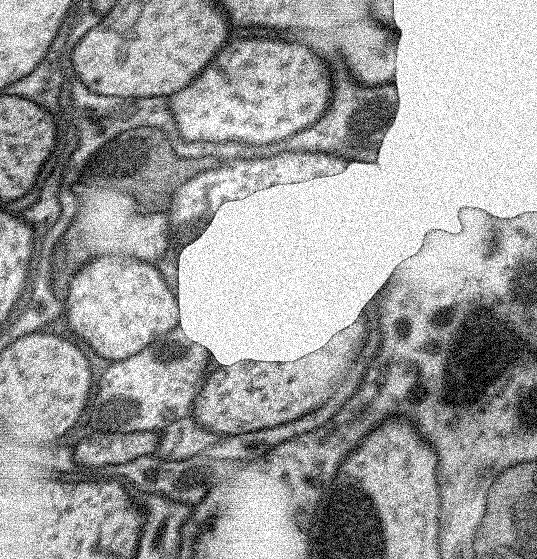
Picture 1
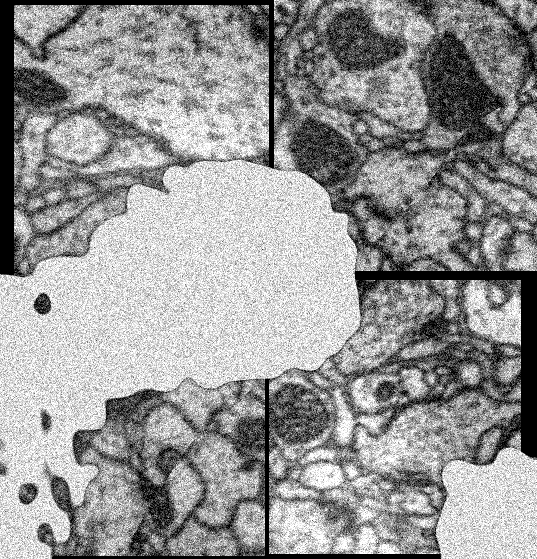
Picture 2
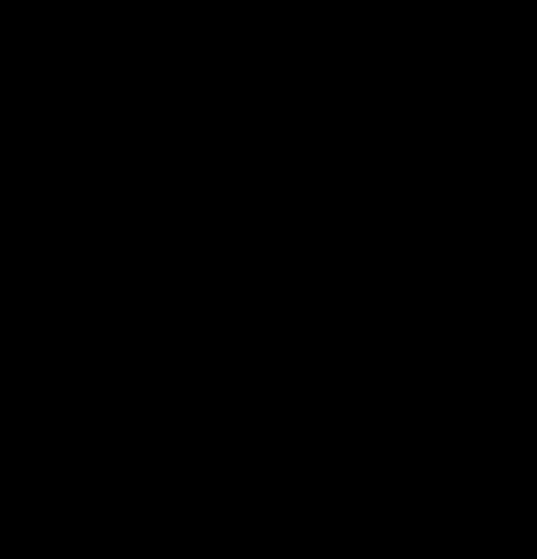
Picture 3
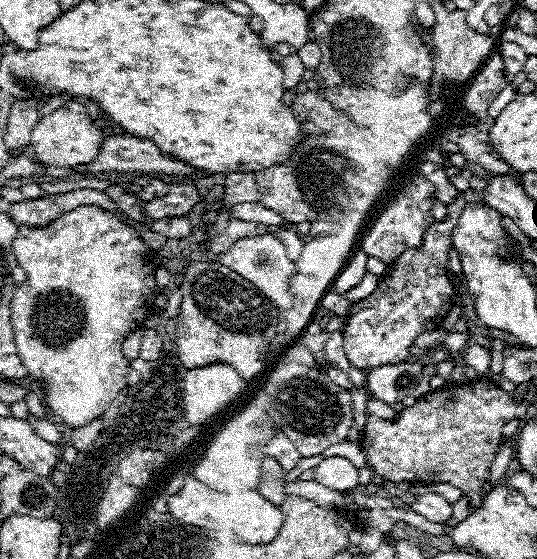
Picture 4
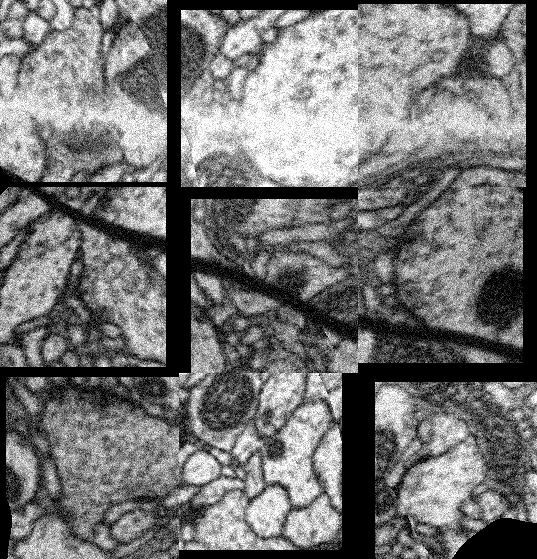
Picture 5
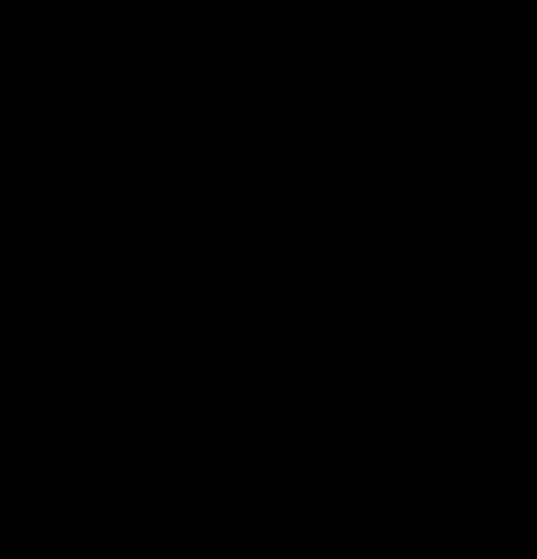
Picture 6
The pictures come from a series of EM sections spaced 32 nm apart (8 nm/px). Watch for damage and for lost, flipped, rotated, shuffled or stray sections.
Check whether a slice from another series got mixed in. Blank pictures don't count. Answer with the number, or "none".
1

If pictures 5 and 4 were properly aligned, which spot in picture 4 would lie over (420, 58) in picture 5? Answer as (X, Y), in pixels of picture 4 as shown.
(90, 66)

